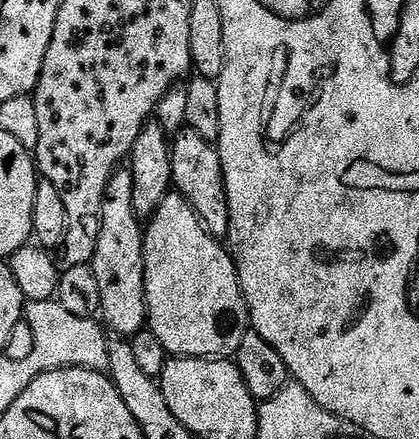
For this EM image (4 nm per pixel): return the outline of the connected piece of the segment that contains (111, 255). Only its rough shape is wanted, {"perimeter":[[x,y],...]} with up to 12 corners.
{"perimeter":[[131,170],[112,174],[98,245],[103,326],[135,337],[148,322],[144,232]]}

